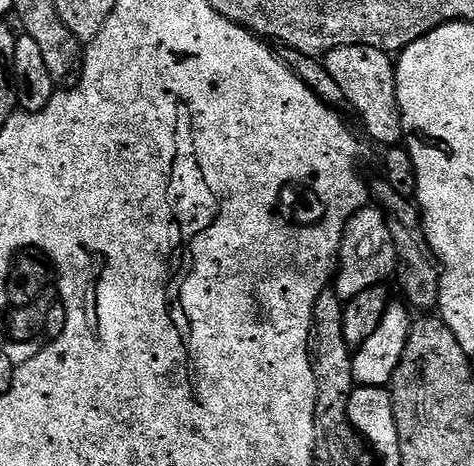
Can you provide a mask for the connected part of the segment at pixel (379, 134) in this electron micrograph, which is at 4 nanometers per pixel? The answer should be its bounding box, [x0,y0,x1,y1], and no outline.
[325,46,404,146]

